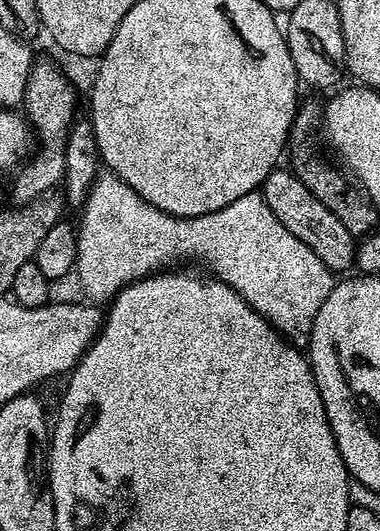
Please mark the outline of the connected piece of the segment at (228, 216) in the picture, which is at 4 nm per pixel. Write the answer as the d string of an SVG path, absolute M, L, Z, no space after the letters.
M103 171L91 182L91 190L88 191L87 198L83 200L81 212L83 212L83 218L77 221L79 238L77 239L77 259L75 260L73 273L76 278L79 276L79 285L83 288L84 295L87 296L84 298L91 303L110 302L126 285L131 285L134 281L140 281L142 277L150 277L152 273L166 270L168 267L178 266L175 265L178 261L200 261L201 264L208 265L211 268L208 270L218 277L220 281L225 282L229 287L233 287L233 291L237 291L241 295L241 299L245 303L249 303L249 307L256 309L278 333L283 334L288 339L296 339L295 337L307 339L311 335L313 319L317 319L317 311L321 311L321 303L325 303L325 299L329 299L329 291L337 283L336 274L332 273L329 267L325 267L325 263L321 263L321 259L317 259L317 255L313 255L313 251L309 247L305 247L305 243L301 243L301 239L289 235L289 231L285 231L285 227L281 227L277 215L273 215L273 211L269 211L262 192L259 191L249 195L241 195L241 199L233 199L233 203L229 203L229 207L221 207L221 211L209 211L209 215L174 217L157 207L153 207L153 203L141 199L141 195L137 195L137 191L133 191L133 187L129 187L129 183L125 183L115 173Z

